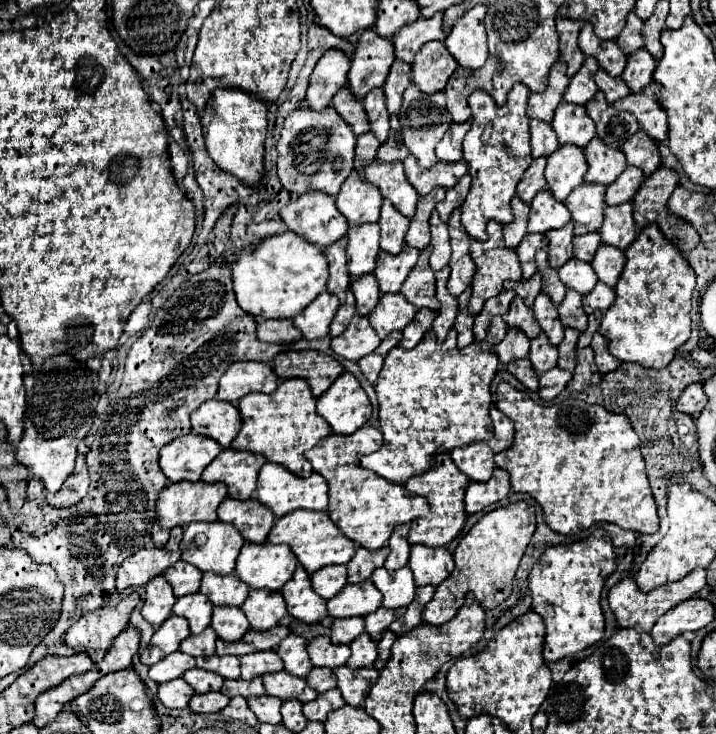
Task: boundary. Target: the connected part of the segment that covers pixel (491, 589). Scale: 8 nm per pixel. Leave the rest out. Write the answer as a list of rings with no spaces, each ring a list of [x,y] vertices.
[[[512,503],[496,511],[486,513],[464,539],[460,539],[454,551],[454,571],[440,583],[432,601],[424,607],[422,619],[428,625],[444,625],[450,621],[458,607],[464,603],[466,595],[474,595],[484,609],[494,609],[504,603],[512,593],[512,579],[516,575],[518,563],[536,531],[536,513],[528,503]]]

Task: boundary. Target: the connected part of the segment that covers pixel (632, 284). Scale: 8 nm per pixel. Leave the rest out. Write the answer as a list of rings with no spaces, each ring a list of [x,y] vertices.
[[[656,225],[644,227],[626,249],[626,265],[614,287],[616,301],[600,323],[600,333],[608,341],[608,353],[620,361],[632,361],[642,367],[666,367],[674,359],[676,349],[690,337],[690,301],[694,285],[694,269],[682,253],[666,241]]]

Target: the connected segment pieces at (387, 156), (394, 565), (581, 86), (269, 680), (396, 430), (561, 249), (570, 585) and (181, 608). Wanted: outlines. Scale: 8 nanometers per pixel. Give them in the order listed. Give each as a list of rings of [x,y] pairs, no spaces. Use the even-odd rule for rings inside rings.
[[[392,117],[392,135],[390,139],[378,149],[378,161],[384,161],[384,163],[392,163],[392,161],[404,161],[408,157],[408,149],[402,145],[402,141],[396,137],[398,133],[398,119]]]
[[[404,523],[400,527],[394,529],[388,547],[390,547],[390,555],[384,563],[384,567],[388,567],[390,571],[396,571],[400,567],[406,567],[408,557],[410,557],[410,543],[408,543],[408,533],[410,533],[410,523]]]
[[[586,57],[580,71],[570,79],[568,89],[564,91],[564,101],[574,103],[574,105],[586,105],[598,91],[596,83],[594,83],[596,71],[598,71],[596,61],[592,61],[592,57]]]
[[[278,671],[278,673],[266,673],[264,677],[264,687],[266,687],[266,695],[278,697],[282,701],[286,699],[298,699],[302,703],[312,701],[318,693],[314,689],[308,687],[308,683],[300,677],[294,677],[286,671]]]
[[[494,317],[486,339],[458,349],[454,341],[454,329],[444,343],[436,343],[432,331],[410,351],[394,347],[386,355],[384,369],[376,381],[376,395],[380,405],[380,429],[384,433],[384,445],[366,457],[360,457],[360,465],[378,473],[380,477],[406,485],[416,473],[424,473],[432,465],[436,453],[450,453],[456,447],[468,443],[488,441],[492,437],[490,419],[490,383],[498,371],[498,357],[492,347],[498,345],[508,333],[508,325],[502,317]]]
[[[572,221],[568,225],[564,225],[562,229],[552,229],[546,233],[548,237],[548,263],[554,267],[554,269],[560,269],[566,261],[570,261],[574,257],[574,251],[572,251],[572,239],[574,239],[574,233],[572,233]]]
[[[596,531],[588,541],[576,541],[572,545],[548,547],[530,571],[532,611],[536,611],[546,623],[544,659],[560,661],[572,653],[584,651],[604,637],[604,615],[600,609],[602,587],[608,575],[616,571],[616,553],[612,539],[606,531]]]
[[[192,593],[192,595],[180,597],[174,603],[174,615],[188,619],[192,633],[200,633],[202,629],[206,629],[210,625],[212,609],[214,609],[214,605],[202,593]]]

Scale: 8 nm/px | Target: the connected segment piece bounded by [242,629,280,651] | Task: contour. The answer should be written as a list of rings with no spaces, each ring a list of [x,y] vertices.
[[[248,629],[248,633],[242,637],[242,641],[246,641],[246,643],[252,643],[252,645],[254,645],[258,651],[266,651],[266,649],[274,647],[274,645],[276,645],[276,641],[280,641],[280,639],[272,637],[272,631],[268,631],[268,633],[262,633],[262,631]]]

